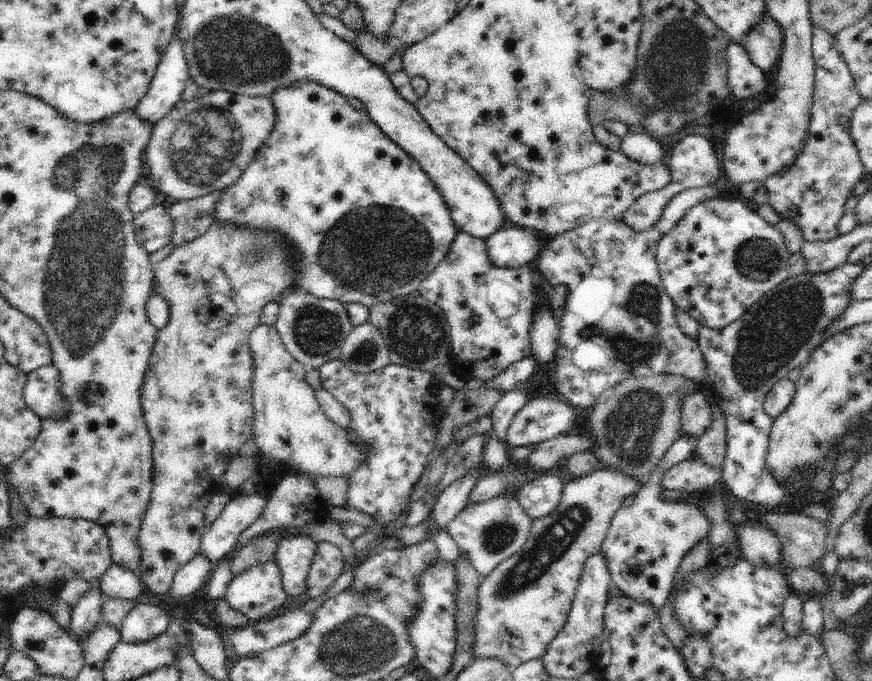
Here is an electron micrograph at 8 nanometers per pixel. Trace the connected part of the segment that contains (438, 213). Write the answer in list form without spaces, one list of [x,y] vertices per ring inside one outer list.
[[[301,82],[290,84],[284,88],[278,88],[271,96],[274,110],[276,110],[276,122],[274,130],[266,138],[263,146],[258,150],[252,164],[236,184],[226,188],[218,198],[216,204],[216,224],[234,224],[238,228],[248,230],[266,230],[276,232],[282,238],[288,240],[288,244],[294,246],[294,282],[297,290],[310,292],[313,296],[322,299],[333,299],[344,303],[359,303],[363,306],[373,307],[376,304],[383,304],[418,291],[420,284],[434,271],[434,268],[446,257],[452,242],[454,242],[458,228],[454,226],[454,220],[450,218],[450,208],[444,202],[442,192],[434,186],[434,180],[428,178],[428,174],[422,170],[422,166],[409,156],[398,144],[395,144],[386,136],[380,126],[370,119],[368,114],[358,112],[350,106],[346,97],[342,94],[326,88],[316,82]]]

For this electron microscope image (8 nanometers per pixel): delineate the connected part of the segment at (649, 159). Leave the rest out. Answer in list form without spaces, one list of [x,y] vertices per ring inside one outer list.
[[[635,128],[622,136],[620,151],[633,162],[639,162],[642,166],[654,166],[664,163],[664,150],[658,140],[645,131]]]

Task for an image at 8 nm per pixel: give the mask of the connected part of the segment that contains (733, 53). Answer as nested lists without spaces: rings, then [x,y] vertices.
[[[730,41],[726,48],[727,78],[731,92],[738,100],[750,100],[767,88],[765,72],[757,68],[741,43]]]

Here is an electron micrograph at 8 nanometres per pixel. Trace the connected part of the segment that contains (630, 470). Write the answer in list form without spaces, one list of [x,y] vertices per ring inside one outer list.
[[[659,375],[645,377],[644,379],[629,379],[620,382],[611,392],[605,395],[590,410],[589,422],[592,434],[596,438],[594,453],[600,460],[602,467],[616,472],[624,472],[626,476],[640,480],[640,484],[646,484],[650,479],[652,470],[657,462],[673,447],[674,442],[681,438],[682,420],[681,409],[684,398],[694,389],[688,386],[689,379],[684,376]]]

